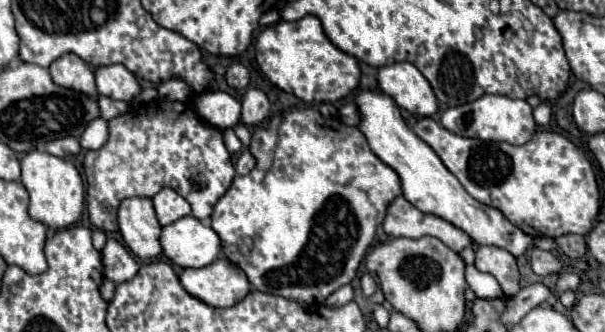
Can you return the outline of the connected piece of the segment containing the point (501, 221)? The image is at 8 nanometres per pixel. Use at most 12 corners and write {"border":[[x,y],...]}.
{"border":[[387,94],[355,98],[359,130],[403,196],[473,244],[523,256],[533,238],[473,200]]}

